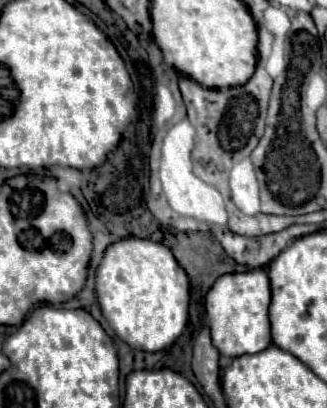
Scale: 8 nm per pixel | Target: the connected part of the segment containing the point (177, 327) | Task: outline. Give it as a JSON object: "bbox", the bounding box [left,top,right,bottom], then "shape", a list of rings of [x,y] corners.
{"bbox":[95,238,189,352],"shape":[[[123,238],[107,246],[95,276],[95,292],[103,316],[131,348],[159,352],[185,330],[189,316],[189,278],[171,250],[143,238]]]}

